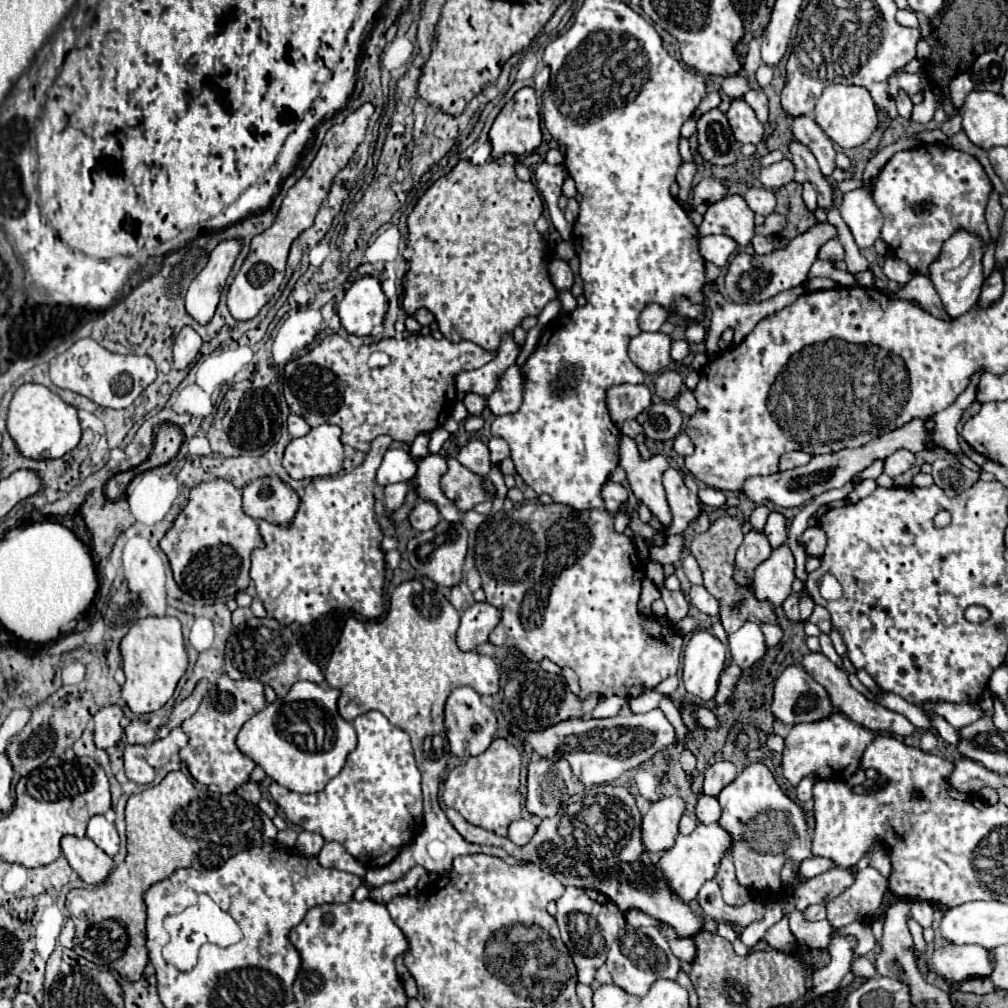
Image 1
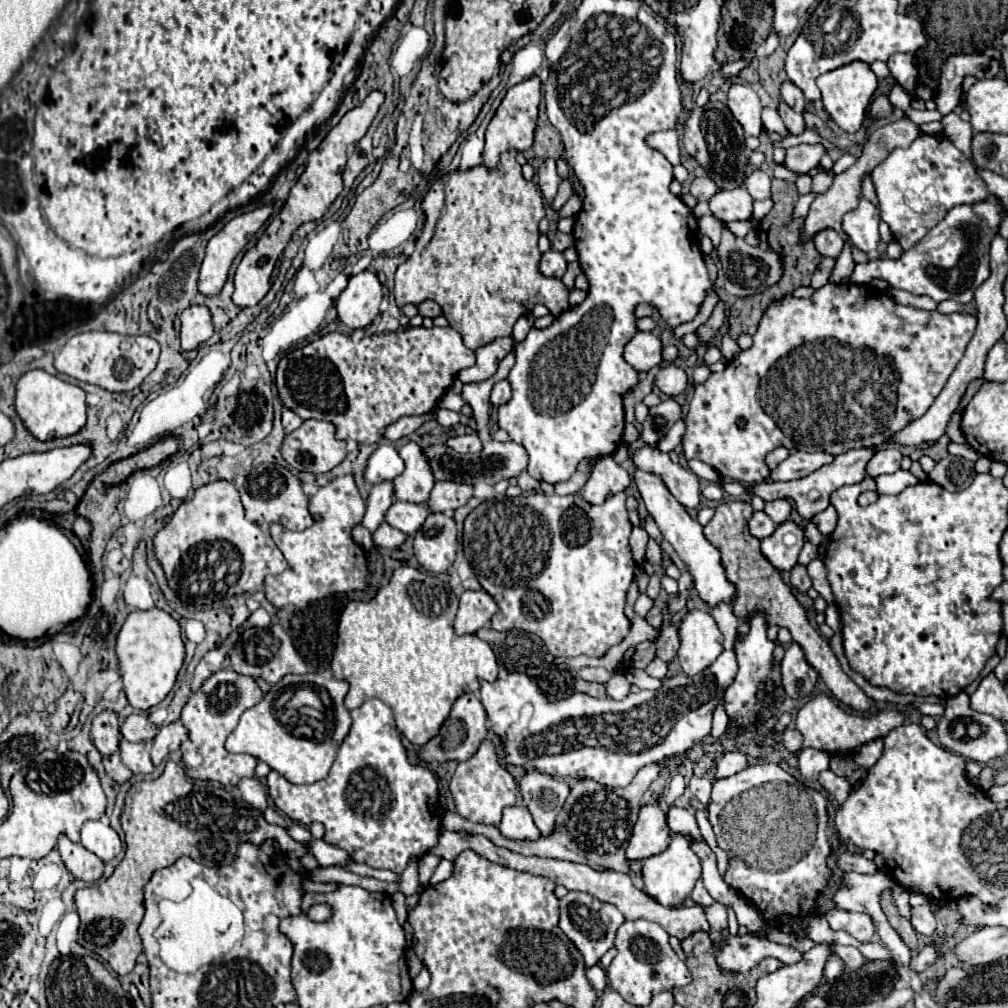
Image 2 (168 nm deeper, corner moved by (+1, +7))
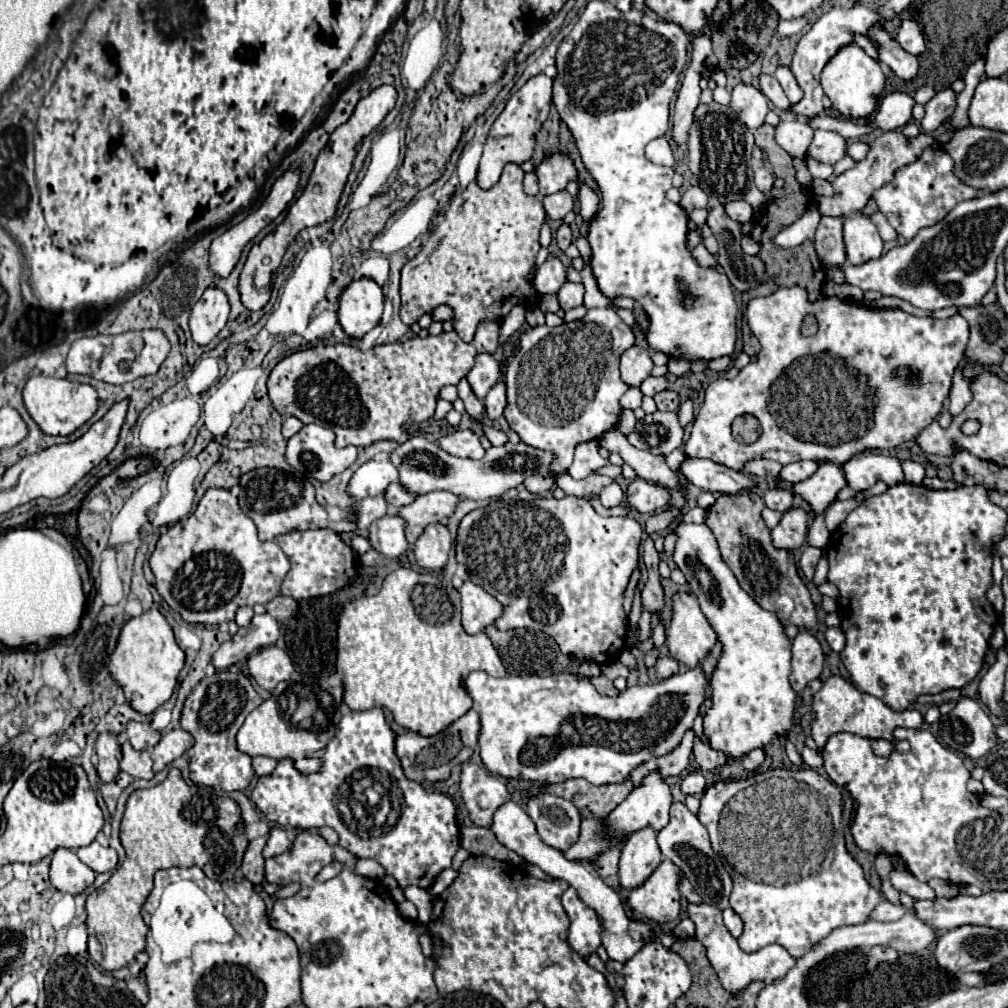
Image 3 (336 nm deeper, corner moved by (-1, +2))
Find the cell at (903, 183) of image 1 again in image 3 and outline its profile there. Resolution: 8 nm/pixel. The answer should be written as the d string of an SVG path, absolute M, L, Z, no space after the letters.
M938 144L926 148L914 164L900 168L900 172L896 172L892 182L888 182L886 186L882 186L872 194L880 212L906 240L912 240L924 226L934 226L936 222L940 222L958 202L976 196L978 196L976 188L968 188L966 184L960 184L956 176L952 176L952 158Z

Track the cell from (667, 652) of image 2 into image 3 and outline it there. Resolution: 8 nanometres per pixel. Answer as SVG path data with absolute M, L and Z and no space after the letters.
M664 656L664 658L658 658L658 662L654 664L654 670L656 670L658 680L666 680L678 672L678 662L672 660L670 656Z

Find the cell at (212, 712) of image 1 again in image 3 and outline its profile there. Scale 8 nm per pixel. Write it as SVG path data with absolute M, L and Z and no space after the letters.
M218 670L214 676L204 676L184 702L180 724L194 736L194 746L188 750L190 780L206 784L216 790L234 792L244 790L252 778L252 758L238 750L236 734L242 728L246 716L262 704L262 698L242 672Z

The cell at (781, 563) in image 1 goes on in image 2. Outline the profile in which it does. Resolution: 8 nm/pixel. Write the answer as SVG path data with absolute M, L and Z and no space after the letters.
M788 519L786 523L776 527L774 535L760 541L760 551L774 569L786 573L794 569L802 545L804 545L802 529Z

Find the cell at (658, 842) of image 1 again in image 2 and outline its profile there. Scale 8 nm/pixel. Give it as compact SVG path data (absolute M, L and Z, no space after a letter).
M654 803L640 809L638 821L634 825L632 837L628 841L626 857L630 861L646 859L650 855L662 853L670 843L670 827L666 823L666 811Z

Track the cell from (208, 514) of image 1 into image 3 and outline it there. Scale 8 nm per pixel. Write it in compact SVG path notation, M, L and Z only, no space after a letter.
M224 488L206 490L198 508L160 536L150 568L158 594L188 624L222 624L234 620L240 606L266 604L280 594L290 562L270 540L260 542L254 522L240 510L236 496Z

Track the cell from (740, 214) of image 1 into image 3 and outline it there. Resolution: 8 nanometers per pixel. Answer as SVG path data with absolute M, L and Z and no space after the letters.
M744 200L728 202L724 208L726 208L728 216L732 216L732 220L736 220L736 222L740 222L740 224L744 224L744 222L750 222L750 220L752 220L752 214L754 214L752 206L750 206L748 202L744 202Z

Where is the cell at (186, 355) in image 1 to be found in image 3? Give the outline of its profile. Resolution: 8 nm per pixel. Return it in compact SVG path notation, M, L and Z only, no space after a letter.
M206 288L190 314L190 330L196 344L208 344L228 322L230 302L224 290Z

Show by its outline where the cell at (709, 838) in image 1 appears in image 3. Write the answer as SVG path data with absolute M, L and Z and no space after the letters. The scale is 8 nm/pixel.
M664 860L640 888L630 890L628 906L656 924L676 920L680 912L678 880L680 868L670 860Z

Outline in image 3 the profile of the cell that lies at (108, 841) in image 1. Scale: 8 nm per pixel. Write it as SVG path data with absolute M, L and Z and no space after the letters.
M96 840L84 848L78 848L78 858L96 874L114 870L118 864L118 854L112 848L102 848Z

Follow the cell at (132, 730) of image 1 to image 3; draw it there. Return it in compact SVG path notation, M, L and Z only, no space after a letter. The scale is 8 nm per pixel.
M128 722L128 730L126 730L128 742L132 744L132 748L136 750L152 750L162 734L158 730L154 730L150 724L142 724L142 722Z

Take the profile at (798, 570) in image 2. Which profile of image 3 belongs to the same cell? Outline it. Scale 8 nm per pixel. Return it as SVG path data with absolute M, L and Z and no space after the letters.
M808 546L808 548L802 552L800 568L802 568L802 572L804 572L804 576L806 576L808 580L812 580L820 556L822 556L822 550L820 550L820 548L812 548L812 546Z

